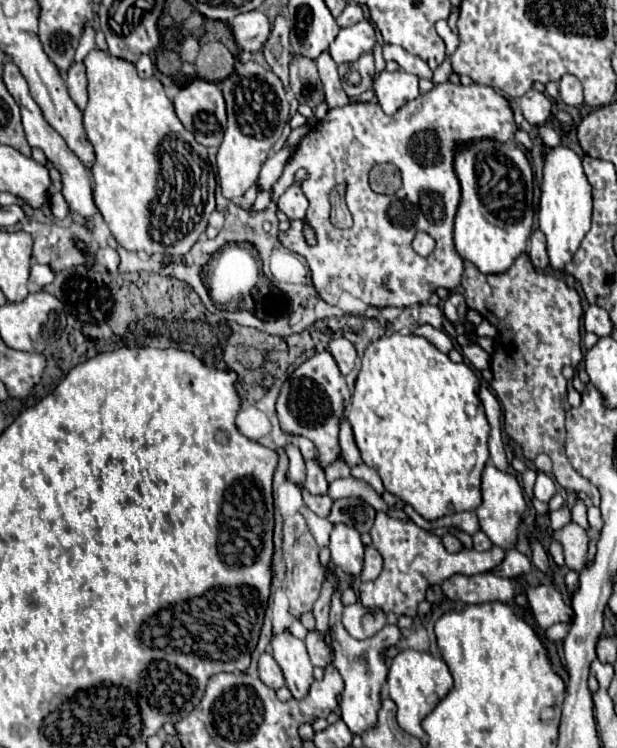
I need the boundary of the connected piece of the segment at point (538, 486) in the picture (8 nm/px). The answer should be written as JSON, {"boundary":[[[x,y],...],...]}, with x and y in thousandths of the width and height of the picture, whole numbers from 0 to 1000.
{"boundary":[[[872,631],[872,639],[869,639],[869,647],[865,647],[865,663],[878,671],[888,671],[895,663],[901,660],[901,647],[898,642],[882,634],[882,631]]]}

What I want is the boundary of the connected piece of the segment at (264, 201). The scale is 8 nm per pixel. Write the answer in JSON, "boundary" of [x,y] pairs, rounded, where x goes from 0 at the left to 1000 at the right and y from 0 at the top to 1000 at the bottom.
{"boundary":[[[434,251],[434,254],[425,254],[418,259],[418,265],[412,270],[412,281],[428,281],[428,278],[434,278],[441,273],[444,273],[444,267],[441,267],[441,251]]]}

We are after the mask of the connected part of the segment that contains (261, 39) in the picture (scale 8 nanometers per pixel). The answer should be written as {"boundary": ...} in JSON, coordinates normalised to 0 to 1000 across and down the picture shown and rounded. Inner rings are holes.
{"boundary":[[[421,13],[386,19],[373,29],[373,37],[376,37],[376,45],[382,51],[382,59],[402,70],[425,67],[428,56],[434,53],[434,45],[438,45],[434,24]]]}

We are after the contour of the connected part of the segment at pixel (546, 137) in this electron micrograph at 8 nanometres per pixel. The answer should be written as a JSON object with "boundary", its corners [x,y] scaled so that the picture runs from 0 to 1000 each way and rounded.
{"boundary":[[[888,166],[872,168],[872,182],[882,190],[882,195],[901,195],[901,193],[908,193],[908,184],[911,184],[911,179],[901,176],[898,171],[891,171]]]}

